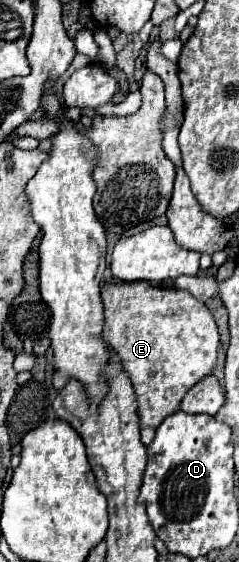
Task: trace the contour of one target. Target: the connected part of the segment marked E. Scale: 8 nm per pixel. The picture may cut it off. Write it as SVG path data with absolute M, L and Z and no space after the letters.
M122 283L102 289L104 303L104 339L118 353L128 371L134 393L138 397L138 415L142 429L142 443L148 447L156 435L158 425L180 409L184 395L216 367L218 357L218 327L208 307L192 293L176 287L152 287L150 283Z

